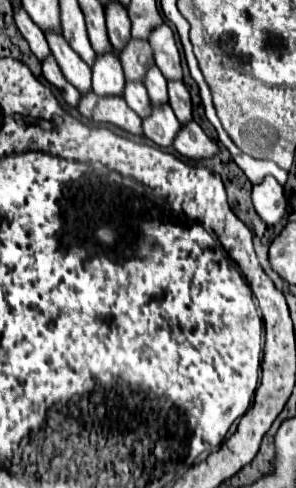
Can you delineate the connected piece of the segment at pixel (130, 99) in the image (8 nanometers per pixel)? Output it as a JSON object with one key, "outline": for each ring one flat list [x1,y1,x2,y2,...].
{"outline":[[126,82,124,100,138,116,146,116,146,104,150,102,150,98,148,98,142,82]]}

